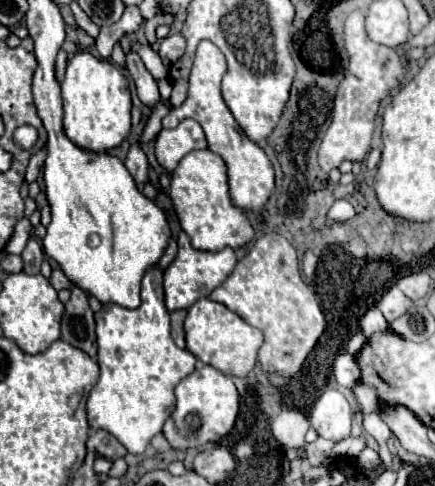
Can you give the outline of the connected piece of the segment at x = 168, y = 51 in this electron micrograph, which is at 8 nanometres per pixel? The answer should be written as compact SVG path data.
M180 32L170 34L168 38L164 38L160 42L160 48L158 48L158 52L162 56L162 62L166 66L170 66L174 60L178 60L184 54L184 50L186 50L186 40L184 40L184 36Z

